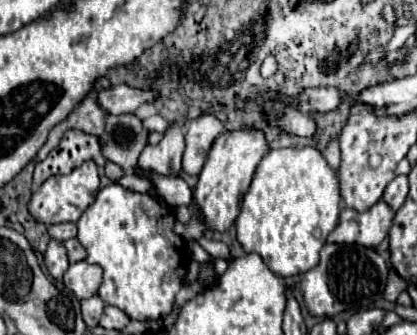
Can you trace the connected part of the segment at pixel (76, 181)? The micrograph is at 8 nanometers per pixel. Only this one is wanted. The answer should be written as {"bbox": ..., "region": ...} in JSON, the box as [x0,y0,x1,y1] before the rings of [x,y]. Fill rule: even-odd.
{"bbox":[29,161,99,223],"region":[[[85,161],[81,167],[73,169],[69,175],[53,175],[49,177],[37,193],[33,193],[31,203],[29,203],[29,211],[31,215],[45,223],[63,223],[63,221],[79,221],[79,217],[83,215],[83,211],[95,201],[95,195],[99,191],[99,173],[97,173],[97,165],[95,161]]]}

